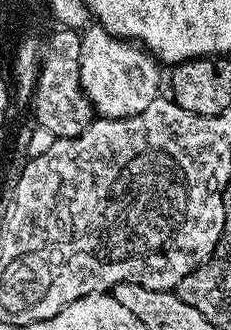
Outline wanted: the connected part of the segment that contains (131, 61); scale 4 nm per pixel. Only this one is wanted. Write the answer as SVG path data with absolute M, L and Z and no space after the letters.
M91 24L81 31L82 43L80 44L80 84L88 100L94 105L95 115L104 118L127 118L136 116L148 108L160 97L161 88L164 86L164 74L161 74L160 63L149 50L133 41L118 38L110 34L102 26Z

